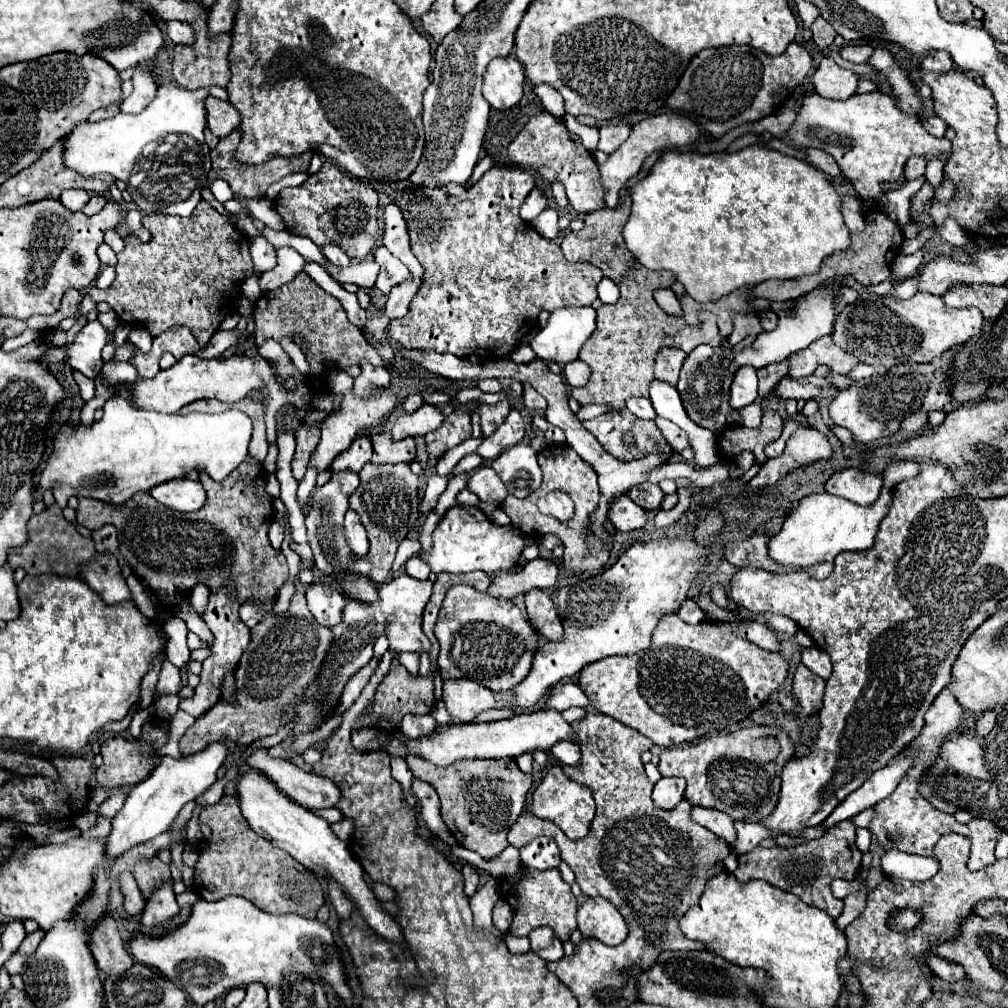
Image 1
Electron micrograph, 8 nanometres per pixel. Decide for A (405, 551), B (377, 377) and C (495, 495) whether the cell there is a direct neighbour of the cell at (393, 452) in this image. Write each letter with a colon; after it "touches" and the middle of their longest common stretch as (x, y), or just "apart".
A: apart
B: apart
C: apart

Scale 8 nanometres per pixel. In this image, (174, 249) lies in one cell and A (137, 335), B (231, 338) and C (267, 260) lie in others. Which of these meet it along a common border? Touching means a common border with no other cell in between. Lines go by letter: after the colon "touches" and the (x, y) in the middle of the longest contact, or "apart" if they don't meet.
A: touches (146, 328)
B: touches (209, 339)
C: touches (250, 255)

